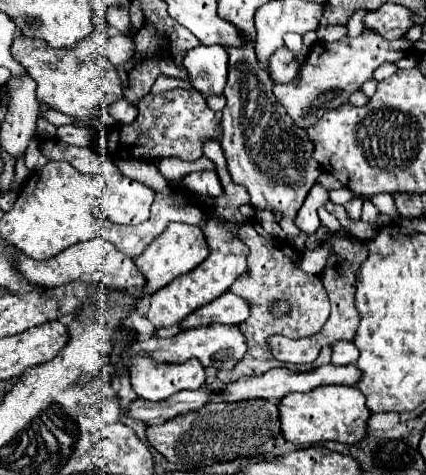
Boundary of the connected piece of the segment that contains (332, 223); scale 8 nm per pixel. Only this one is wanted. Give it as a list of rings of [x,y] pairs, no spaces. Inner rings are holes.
[[[324,206],[319,208],[318,215],[321,220],[321,224],[325,226],[330,232],[335,232],[340,229],[339,221],[331,213],[327,212]]]

